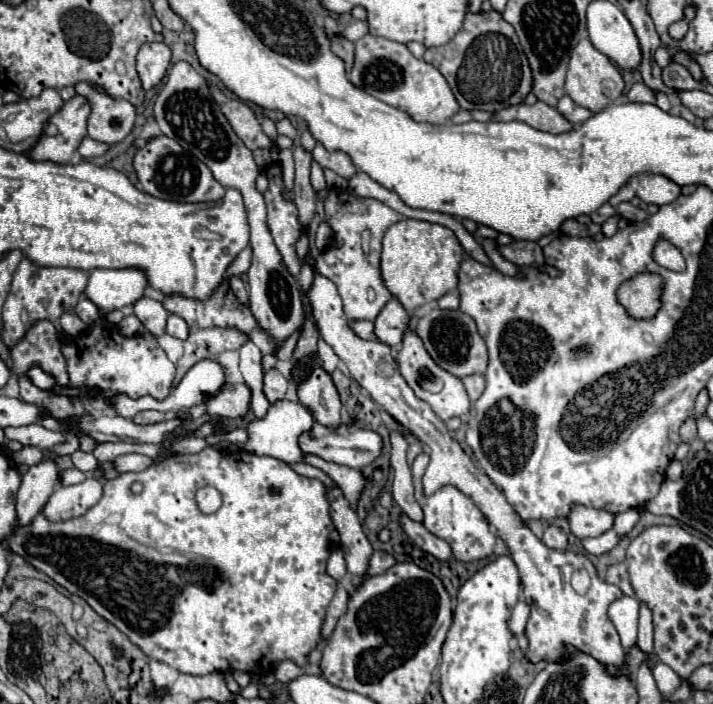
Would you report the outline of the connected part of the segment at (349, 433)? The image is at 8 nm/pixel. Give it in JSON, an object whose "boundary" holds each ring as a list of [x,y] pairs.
{"boundary":[[[343,428],[343,432],[329,432],[323,438],[311,436],[309,432],[299,438],[305,454],[315,454],[327,462],[363,468],[381,456],[383,440],[377,432],[367,428]]]}

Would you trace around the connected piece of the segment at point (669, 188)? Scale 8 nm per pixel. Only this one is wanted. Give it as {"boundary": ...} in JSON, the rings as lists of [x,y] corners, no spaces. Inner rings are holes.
{"boundary":[[[639,174],[633,176],[621,190],[615,194],[609,204],[619,206],[621,202],[629,202],[633,196],[639,196],[645,204],[669,204],[681,194],[681,186],[661,174]]]}

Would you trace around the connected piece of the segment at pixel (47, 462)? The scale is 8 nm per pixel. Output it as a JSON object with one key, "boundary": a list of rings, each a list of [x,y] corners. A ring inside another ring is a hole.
{"boundary":[[[49,456],[25,472],[21,488],[17,492],[17,516],[21,526],[27,526],[37,516],[37,512],[49,500],[57,482],[59,468]]]}

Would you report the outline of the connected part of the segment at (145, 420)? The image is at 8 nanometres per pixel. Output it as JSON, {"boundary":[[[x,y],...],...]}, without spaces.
{"boundary":[[[145,410],[145,412],[139,412],[133,420],[137,424],[155,424],[155,422],[165,420],[165,414],[163,412],[157,412],[157,410]]]}

